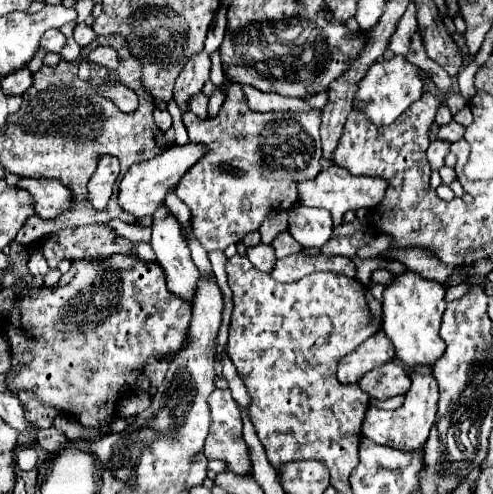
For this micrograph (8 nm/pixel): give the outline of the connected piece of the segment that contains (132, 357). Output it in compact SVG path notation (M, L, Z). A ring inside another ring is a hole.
M114 255L96 263L74 261L72 269L52 289L24 289L14 303L14 311L6 317L2 329L10 341L12 363L18 363L22 353L34 355L32 363L22 367L14 381L6 381L8 387L12 391L28 389L46 405L72 413L82 425L100 427L116 417L120 395L136 387L136 379L150 357L180 349L190 321L190 305L166 289L164 271L158 263L140 261L136 255Z

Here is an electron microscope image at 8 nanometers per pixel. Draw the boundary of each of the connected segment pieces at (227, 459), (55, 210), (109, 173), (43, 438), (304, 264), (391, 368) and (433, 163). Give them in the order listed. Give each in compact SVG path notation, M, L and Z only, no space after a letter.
M214 389L212 397L208 399L208 407L210 407L210 415L212 415L212 425L210 425L210 433L206 437L206 447L204 447L206 459L224 461L226 469L236 475L252 475L252 461L248 455L248 445L242 439L240 411L236 407L236 401L230 395L230 389Z
M20 179L20 189L26 189L32 195L32 205L38 217L50 219L56 217L64 207L70 209L72 193L60 183L52 179Z
M108 155L100 157L98 169L88 183L88 197L86 197L96 211L102 211L108 205L118 173L120 173L120 165L114 157Z
M50 427L50 429L42 429L42 431L38 433L36 441L38 441L38 445L40 445L42 449L46 449L46 451L50 451L50 453L56 453L60 447L66 445L68 439L66 439L66 435L64 435L62 431L58 431L56 427Z
M288 255L284 259L278 259L272 277L280 283L292 283L298 281L306 275L310 275L312 271L324 271L324 255L316 255L316 257L308 257L308 255Z
M386 363L382 367L376 367L372 371L368 371L360 381L358 381L360 389L364 389L364 393L370 399L390 399L396 395L406 395L406 391L410 389L410 377L406 373L404 367L400 367L400 363Z
M436 139L436 141L430 143L430 147L428 147L428 161L430 161L430 167L434 171L438 171L444 165L444 157L448 155L448 151L450 151L450 143L448 141Z

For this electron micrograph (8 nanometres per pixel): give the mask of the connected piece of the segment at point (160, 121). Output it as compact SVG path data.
M156 109L156 111L154 111L154 121L156 121L156 125L158 125L162 131L168 131L168 129L172 127L172 115L170 115L168 111Z

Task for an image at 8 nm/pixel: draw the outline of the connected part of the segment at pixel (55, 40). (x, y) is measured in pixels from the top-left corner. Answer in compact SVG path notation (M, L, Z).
M48 29L44 37L40 39L40 47L46 51L60 51L66 43L66 37L60 33L60 29Z

